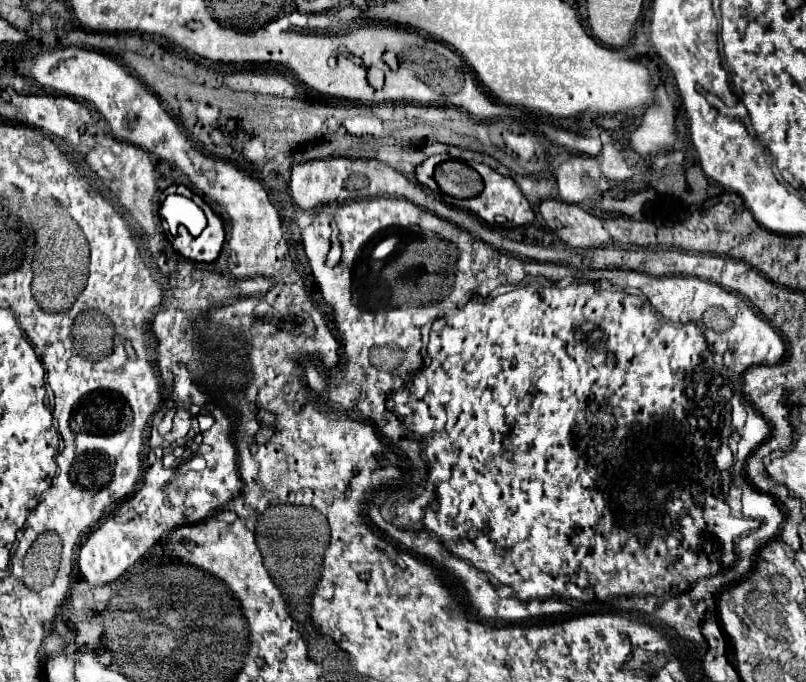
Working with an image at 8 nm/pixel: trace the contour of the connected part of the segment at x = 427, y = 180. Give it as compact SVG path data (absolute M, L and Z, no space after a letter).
M439 154L439 156L431 156L431 158L427 158L419 168L417 168L417 182L419 184L423 184L425 188L429 188L431 192L435 192L435 194L441 194L441 190L439 190L439 186L437 186L437 182L433 180L433 170L435 170L435 166L439 164L439 162L443 162L443 160L449 160L449 154Z

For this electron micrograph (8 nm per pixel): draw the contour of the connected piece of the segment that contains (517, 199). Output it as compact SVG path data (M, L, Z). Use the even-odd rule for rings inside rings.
M473 164L477 168L477 172L483 176L483 182L485 182L485 190L477 196L477 198L471 198L471 200L457 200L457 198L449 198L449 196L443 196L443 200L447 204L453 204L457 208L463 208L475 216L479 216L481 220L485 220L487 224L491 226L503 226L503 220L505 220L505 226L525 226L525 224L531 224L535 220L535 214L533 214L533 208L529 204L529 200L523 196L523 192L519 190L519 186L513 182L513 178L509 176L503 176L499 172L495 172L493 168L485 166L485 164Z

